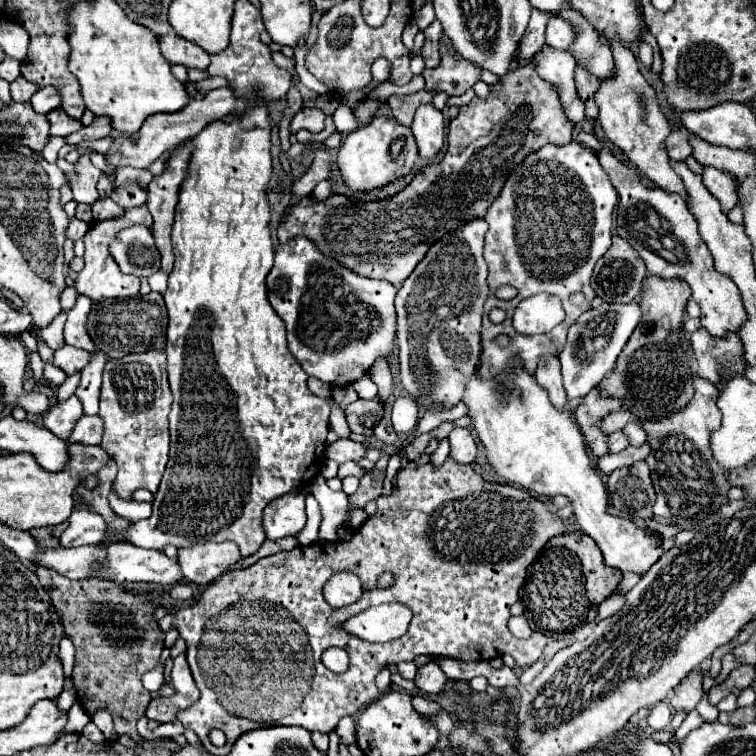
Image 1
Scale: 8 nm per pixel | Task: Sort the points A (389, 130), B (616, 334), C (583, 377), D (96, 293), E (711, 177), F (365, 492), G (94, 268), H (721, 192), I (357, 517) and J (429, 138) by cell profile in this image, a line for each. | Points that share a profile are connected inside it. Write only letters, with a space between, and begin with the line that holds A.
A
B C
D G
E H
F
I
J

